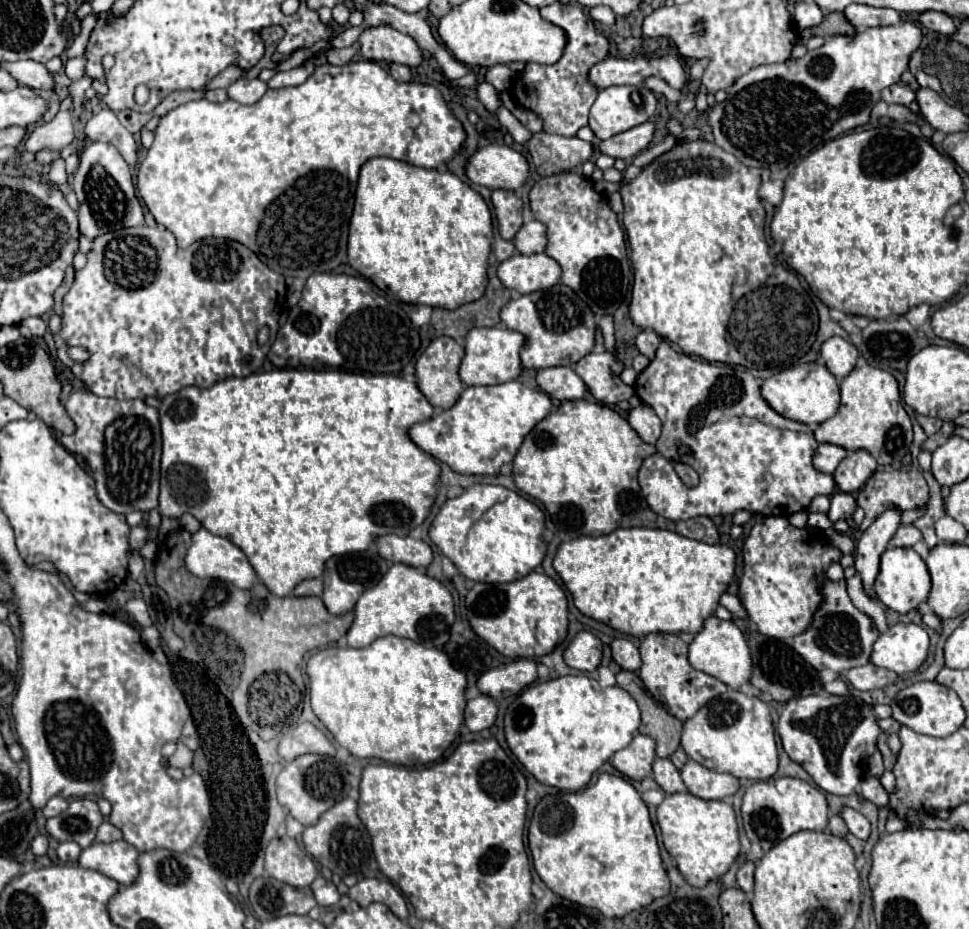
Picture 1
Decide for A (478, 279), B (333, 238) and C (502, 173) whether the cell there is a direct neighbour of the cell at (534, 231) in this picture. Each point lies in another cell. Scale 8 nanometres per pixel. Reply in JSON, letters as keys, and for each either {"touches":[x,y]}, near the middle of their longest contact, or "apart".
{"A":"apart","B":"apart","C":"apart"}

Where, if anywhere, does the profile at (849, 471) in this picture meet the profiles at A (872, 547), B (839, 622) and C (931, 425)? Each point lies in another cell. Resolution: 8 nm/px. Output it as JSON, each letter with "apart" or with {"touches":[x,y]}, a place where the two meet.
{"A":"apart","B":"apart","C":"apart"}

